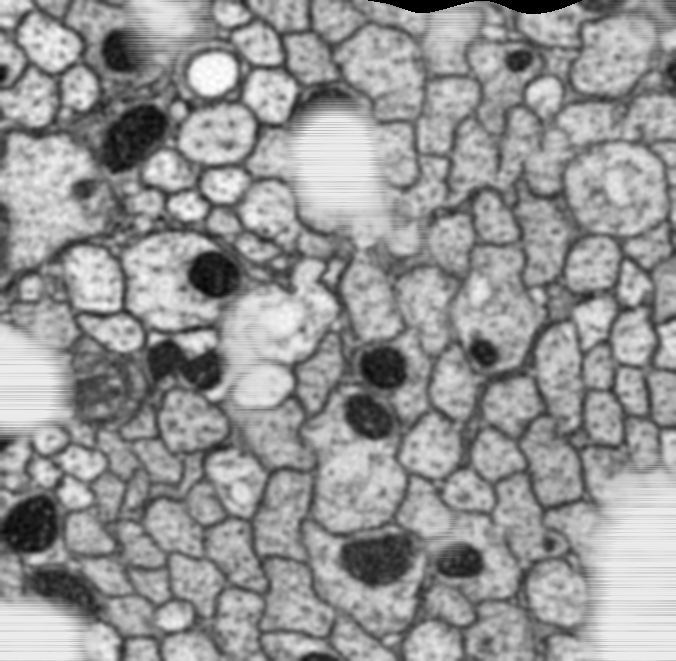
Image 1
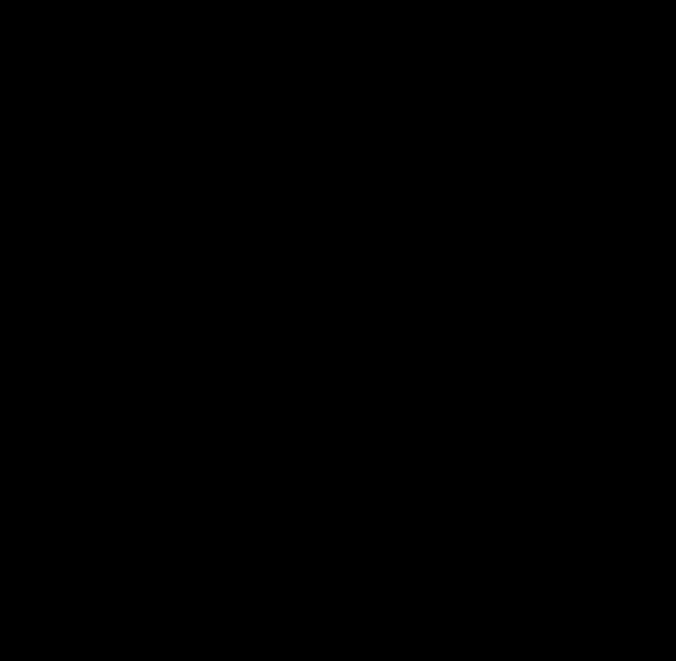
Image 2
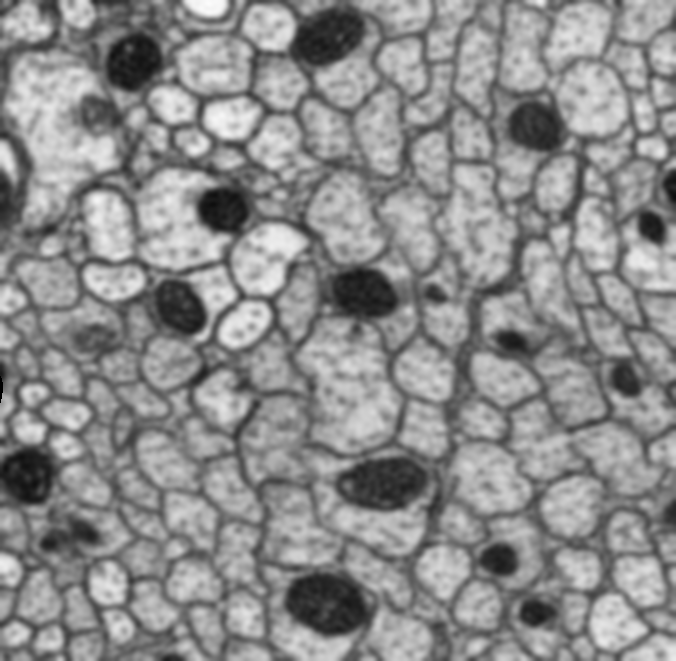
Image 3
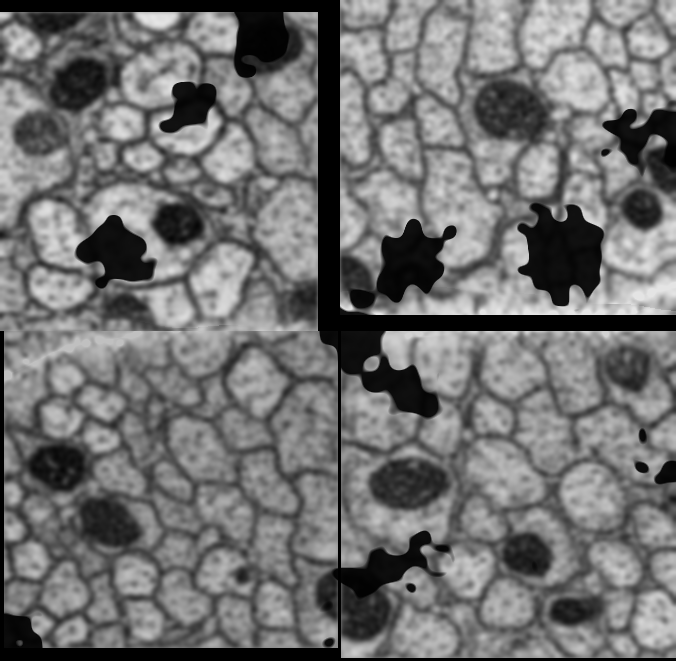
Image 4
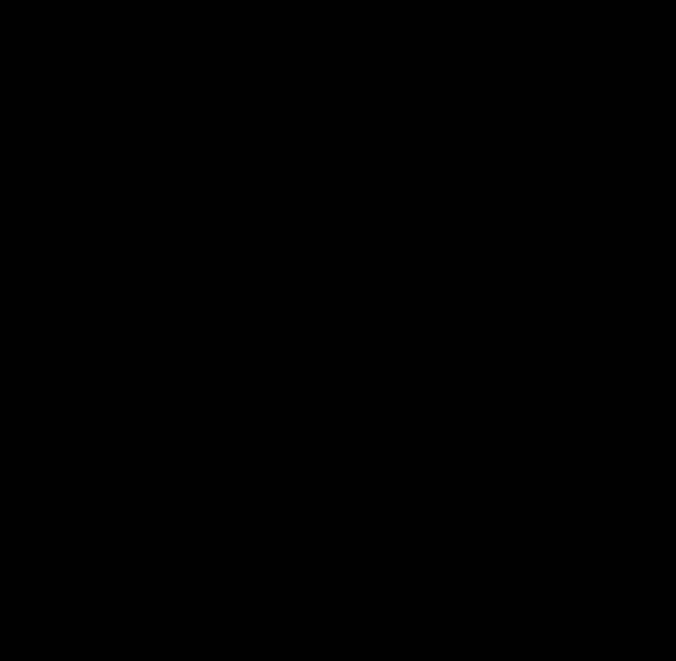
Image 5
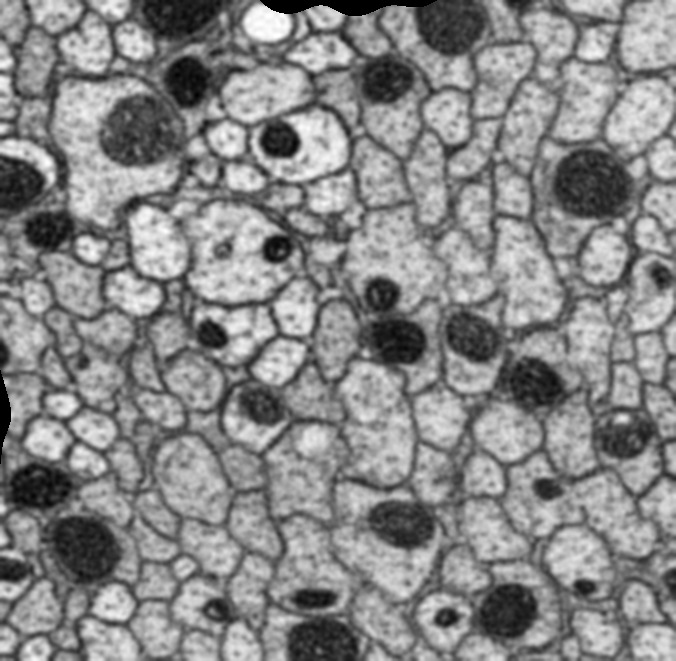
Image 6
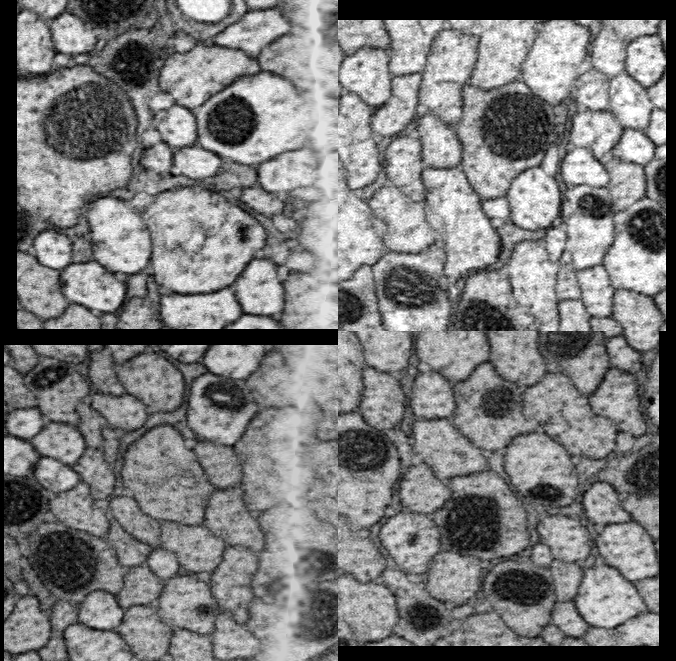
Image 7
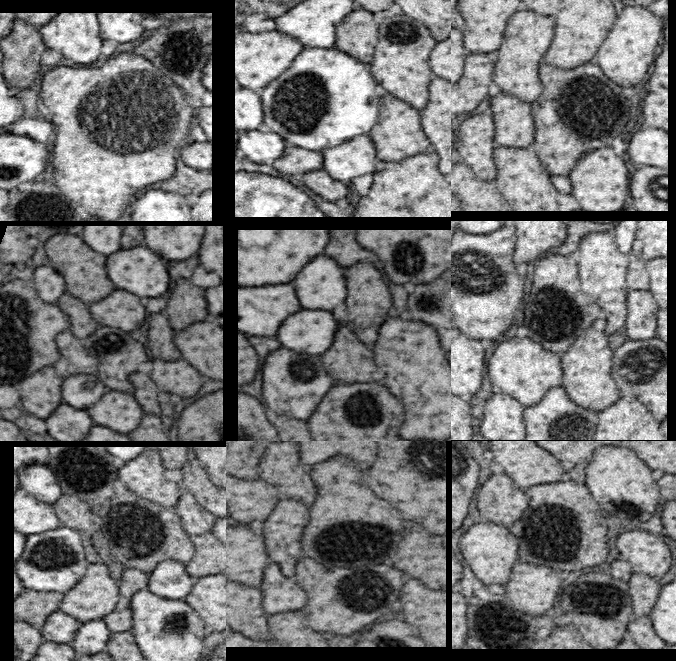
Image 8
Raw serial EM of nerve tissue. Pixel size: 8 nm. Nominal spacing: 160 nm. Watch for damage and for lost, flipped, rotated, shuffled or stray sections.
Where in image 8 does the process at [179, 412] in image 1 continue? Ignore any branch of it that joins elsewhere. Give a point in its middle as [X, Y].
[210, 349]

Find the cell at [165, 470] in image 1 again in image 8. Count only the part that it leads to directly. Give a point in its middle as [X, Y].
[179, 377]

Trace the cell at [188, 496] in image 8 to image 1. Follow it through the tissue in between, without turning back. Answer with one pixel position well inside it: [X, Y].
[156, 585]

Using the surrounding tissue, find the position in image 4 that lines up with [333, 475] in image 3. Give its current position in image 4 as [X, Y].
[364, 477]

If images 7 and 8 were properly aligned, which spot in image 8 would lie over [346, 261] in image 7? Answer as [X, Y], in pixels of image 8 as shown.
[441, 259]

